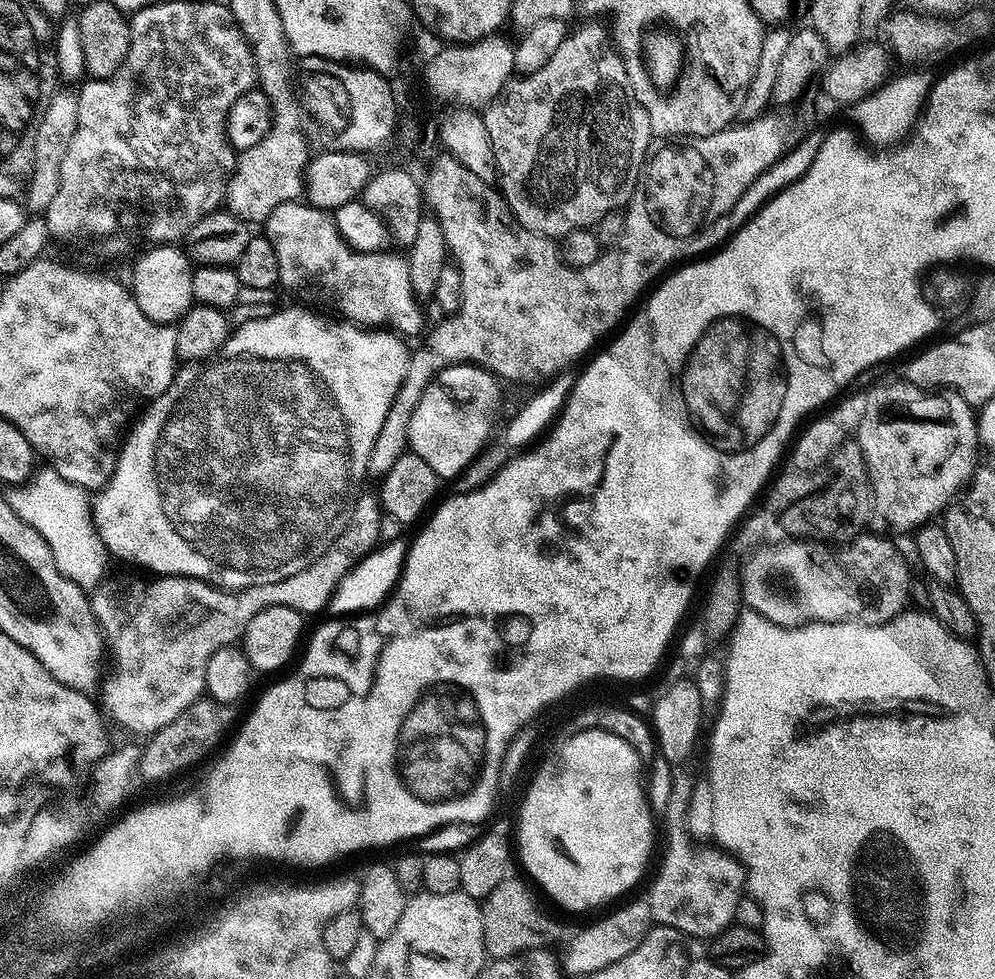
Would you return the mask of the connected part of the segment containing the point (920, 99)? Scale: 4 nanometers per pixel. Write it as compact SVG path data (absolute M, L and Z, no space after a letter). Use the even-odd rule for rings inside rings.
M912 68L904 70L908 72L898 76L893 75L875 92L871 92L865 99L851 105L849 112L859 126L857 129L871 145L878 148L888 148L903 141L911 133L919 119L922 107L927 103L927 96L932 87L928 79L933 76L933 73L922 69Z

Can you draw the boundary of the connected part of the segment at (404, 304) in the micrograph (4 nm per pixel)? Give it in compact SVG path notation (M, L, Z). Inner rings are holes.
M300 200L282 202L282 206L278 206L274 214L263 221L262 232L267 236L270 246L274 246L274 255L278 258L279 287L285 288L290 295L297 296L301 305L311 306L316 310L329 308L330 311L337 312L332 314L341 321L364 330L391 330L404 338L421 335L426 316L422 311L421 301L412 292L408 261L403 255L395 256L392 250L360 252L352 248L340 237L335 219L327 211L318 210L314 205Z

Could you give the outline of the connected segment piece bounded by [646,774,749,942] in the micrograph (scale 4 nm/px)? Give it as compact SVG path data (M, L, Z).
M673 775L670 798L662 813L668 845L646 899L656 924L670 926L685 938L693 936L696 940L711 942L732 927L739 900L746 895L749 874L739 856L688 831L688 807L693 791L690 777Z

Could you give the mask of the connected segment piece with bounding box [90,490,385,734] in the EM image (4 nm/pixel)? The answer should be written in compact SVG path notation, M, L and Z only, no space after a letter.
M361 491L356 499L352 521L346 530L306 570L298 570L298 574L290 574L290 578L278 578L278 582L266 582L262 586L225 590L207 584L204 580L195 580L189 576L156 576L148 578L145 584L132 584L127 588L124 584L105 582L91 593L92 613L102 637L106 656L112 659L108 673L103 673L98 684L98 704L103 715L108 716L120 728L128 732L157 732L162 726L174 722L178 714L182 714L206 692L206 666L214 654L223 648L231 648L243 637L246 626L262 610L270 610L270 606L286 606L301 614L320 612L329 607L337 586L356 564L362 562L381 543L380 529L385 513L380 506L379 495L375 491Z

